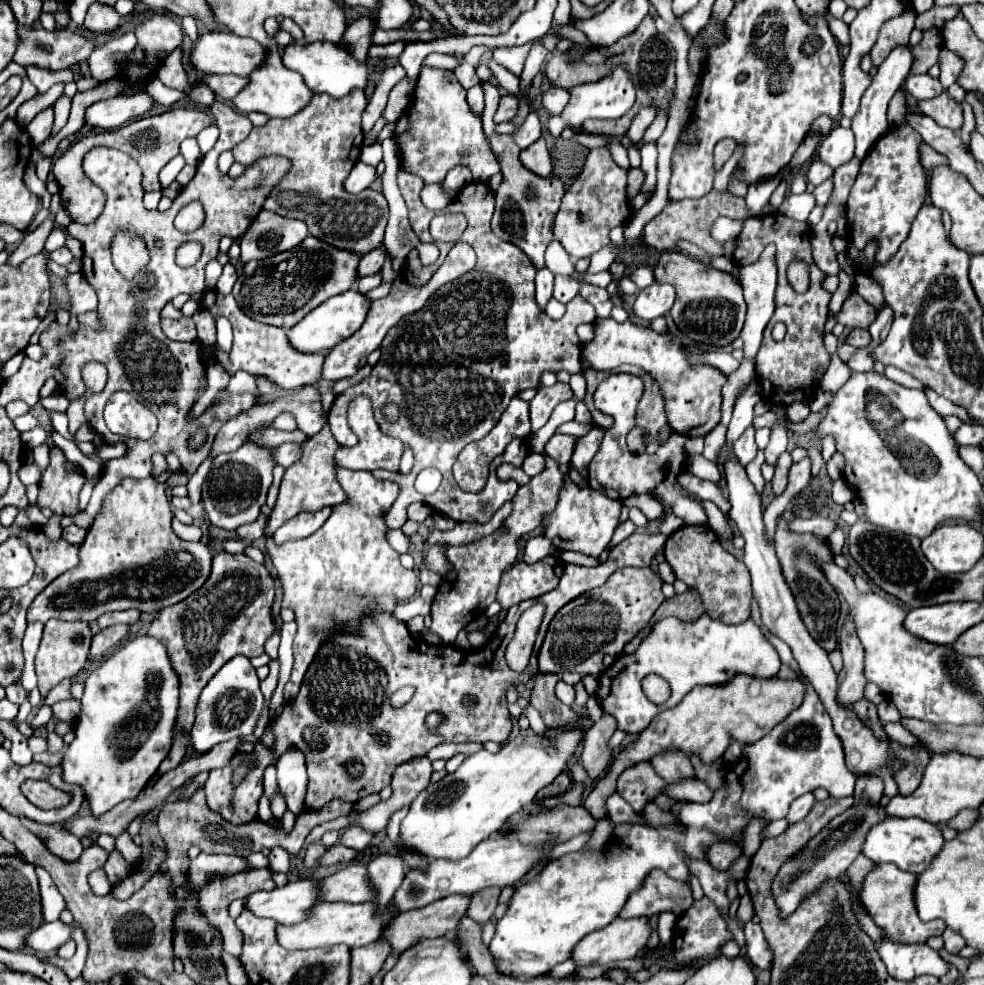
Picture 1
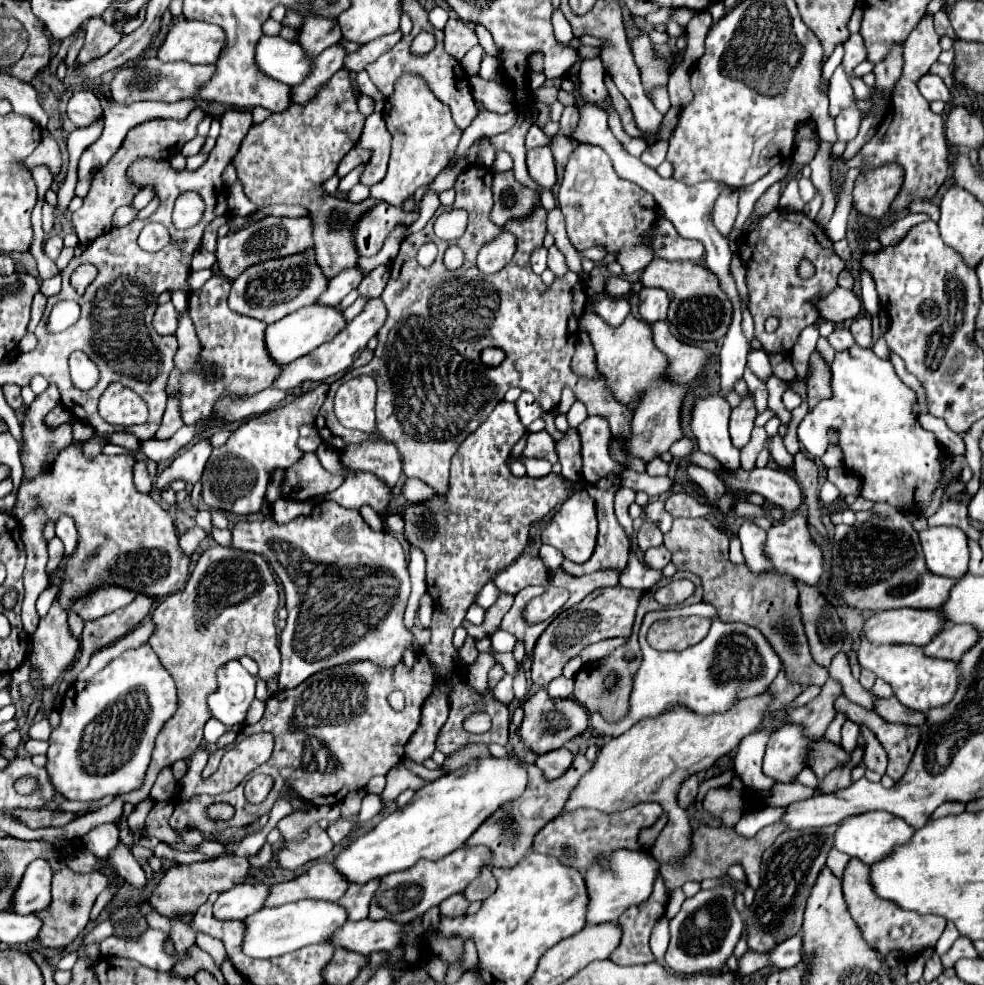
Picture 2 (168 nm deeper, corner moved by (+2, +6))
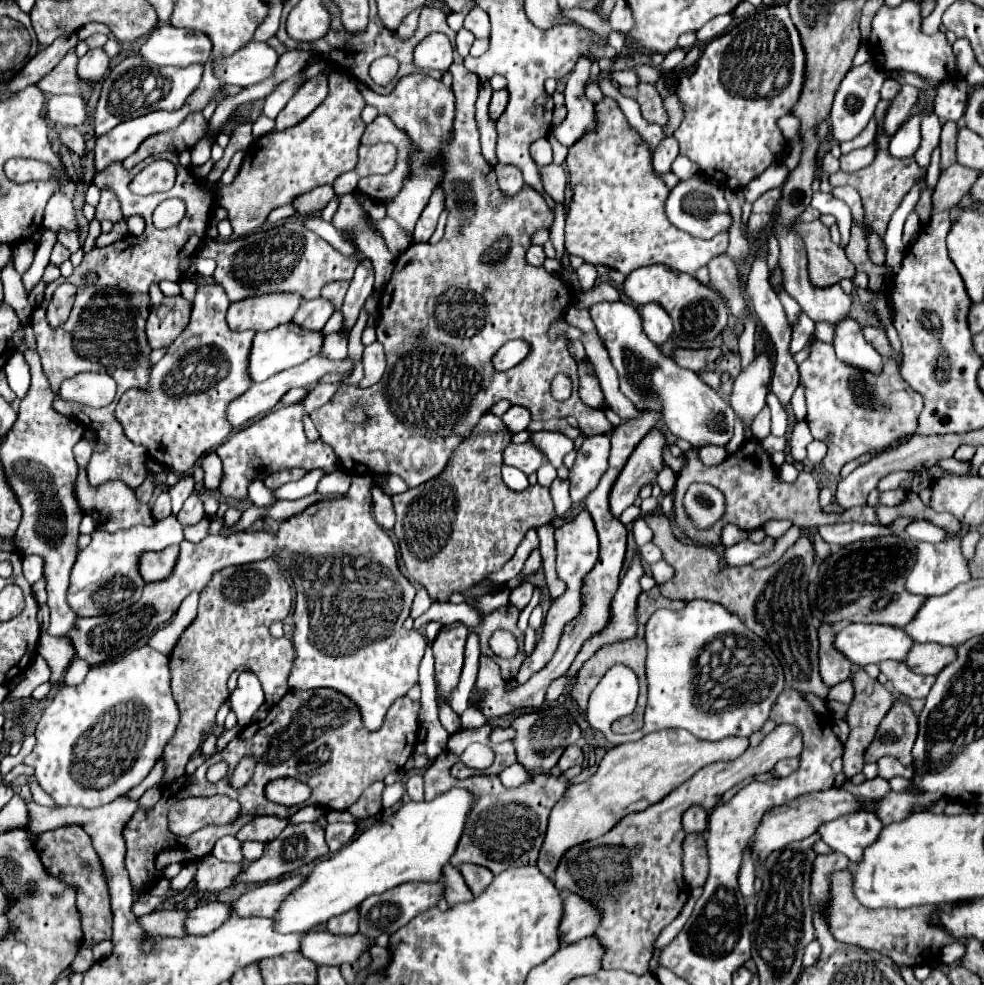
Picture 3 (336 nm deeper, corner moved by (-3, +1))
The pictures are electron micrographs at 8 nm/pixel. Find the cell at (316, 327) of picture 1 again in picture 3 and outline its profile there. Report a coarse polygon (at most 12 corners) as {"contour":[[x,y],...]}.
{"contour":[[286,323],[256,333],[252,381],[318,355],[322,331]]}

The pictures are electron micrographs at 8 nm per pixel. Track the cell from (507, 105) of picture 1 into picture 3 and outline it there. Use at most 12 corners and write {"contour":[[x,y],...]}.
{"contour":[[506,89],[494,91],[490,101],[490,117],[498,121],[508,105]]}

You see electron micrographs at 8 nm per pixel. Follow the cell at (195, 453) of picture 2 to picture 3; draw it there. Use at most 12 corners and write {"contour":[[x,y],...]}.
{"contour":[[196,493],[186,499],[178,513],[182,525],[194,525],[204,517]]}

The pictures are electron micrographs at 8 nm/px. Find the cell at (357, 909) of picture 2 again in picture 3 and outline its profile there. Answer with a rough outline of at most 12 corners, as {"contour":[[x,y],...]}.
{"contour":[[358,907],[332,917],[326,931],[352,935],[358,931]]}

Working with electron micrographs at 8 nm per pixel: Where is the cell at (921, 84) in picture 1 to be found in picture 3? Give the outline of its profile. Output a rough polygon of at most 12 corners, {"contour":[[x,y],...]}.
{"contour":[[944,81],[936,89],[934,111],[958,121],[968,101],[964,81]]}

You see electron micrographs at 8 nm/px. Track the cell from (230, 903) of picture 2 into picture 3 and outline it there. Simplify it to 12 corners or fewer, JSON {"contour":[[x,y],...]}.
{"contour":[[206,903],[188,913],[186,931],[208,935],[232,915],[232,903]]}

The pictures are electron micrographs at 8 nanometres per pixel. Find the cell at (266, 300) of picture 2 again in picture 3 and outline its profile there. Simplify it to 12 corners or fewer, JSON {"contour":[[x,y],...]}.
{"contour":[[266,293],[228,309],[234,331],[270,331],[292,321],[304,297]]}

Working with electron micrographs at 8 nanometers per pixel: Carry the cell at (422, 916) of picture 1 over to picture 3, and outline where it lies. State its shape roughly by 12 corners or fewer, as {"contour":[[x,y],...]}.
{"contour":[[358,933],[306,935],[300,953],[316,965],[358,961],[374,941]]}

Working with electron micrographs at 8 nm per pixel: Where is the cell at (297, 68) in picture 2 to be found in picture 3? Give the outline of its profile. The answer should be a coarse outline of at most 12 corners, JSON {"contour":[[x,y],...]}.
{"contour":[[252,41],[216,63],[228,85],[246,87],[274,77],[280,55]]}

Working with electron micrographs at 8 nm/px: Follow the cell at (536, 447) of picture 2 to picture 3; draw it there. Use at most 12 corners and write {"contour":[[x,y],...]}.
{"contour":[[532,441],[510,443],[504,463],[526,475],[538,471],[546,457]]}

